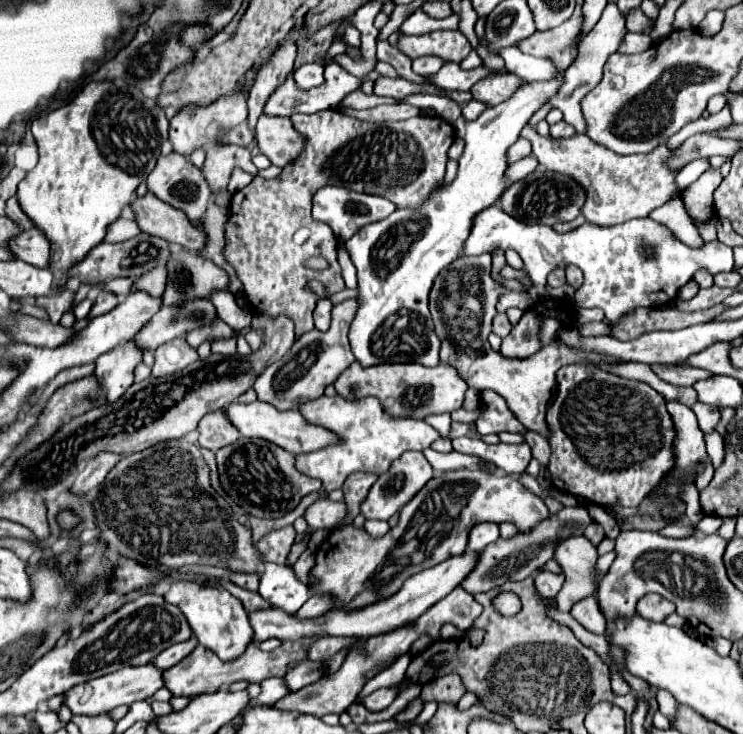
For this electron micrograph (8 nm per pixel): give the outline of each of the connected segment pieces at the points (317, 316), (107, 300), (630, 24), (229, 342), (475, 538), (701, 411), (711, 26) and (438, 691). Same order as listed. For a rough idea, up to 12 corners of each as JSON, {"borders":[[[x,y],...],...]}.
{"borders":[[[321,299],[313,311],[315,329],[329,329],[331,301]],[[102,290],[88,314],[93,317],[109,312],[118,305],[117,296]],[[641,11],[627,15],[627,29],[643,33],[653,27]],[[235,337],[211,343],[211,353],[233,355]],[[499,523],[469,533],[467,551],[477,553],[499,539]],[[695,403],[693,413],[701,431],[713,431],[719,421],[719,409]],[[709,11],[699,25],[705,37],[721,31],[725,13]],[[451,673],[425,683],[423,701],[453,699],[457,703],[467,689],[461,677]]]}

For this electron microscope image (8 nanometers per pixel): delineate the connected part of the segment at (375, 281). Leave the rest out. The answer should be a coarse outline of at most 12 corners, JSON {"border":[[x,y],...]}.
{"border":[[525,83],[473,121],[453,183],[343,243],[361,367],[439,363],[433,281],[505,191],[507,149],[551,97]]}

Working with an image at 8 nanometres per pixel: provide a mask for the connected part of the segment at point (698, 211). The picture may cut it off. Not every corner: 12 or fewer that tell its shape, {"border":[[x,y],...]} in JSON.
{"border":[[707,169],[685,193],[693,219],[713,217],[713,191],[720,169]]}

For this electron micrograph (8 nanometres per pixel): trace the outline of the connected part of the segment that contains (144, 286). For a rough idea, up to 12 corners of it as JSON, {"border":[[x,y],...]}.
{"border":[[155,267],[141,275],[135,289],[149,295],[163,295],[167,287],[167,267]]}

